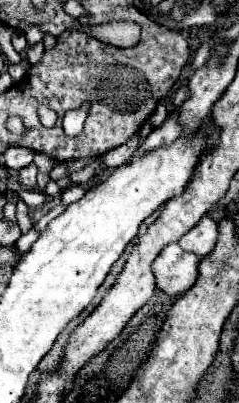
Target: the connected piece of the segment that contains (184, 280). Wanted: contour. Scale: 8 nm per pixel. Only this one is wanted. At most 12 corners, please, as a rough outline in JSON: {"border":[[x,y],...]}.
{"border":[[168,245],[154,259],[156,287],[170,297],[198,277],[198,257]]}

